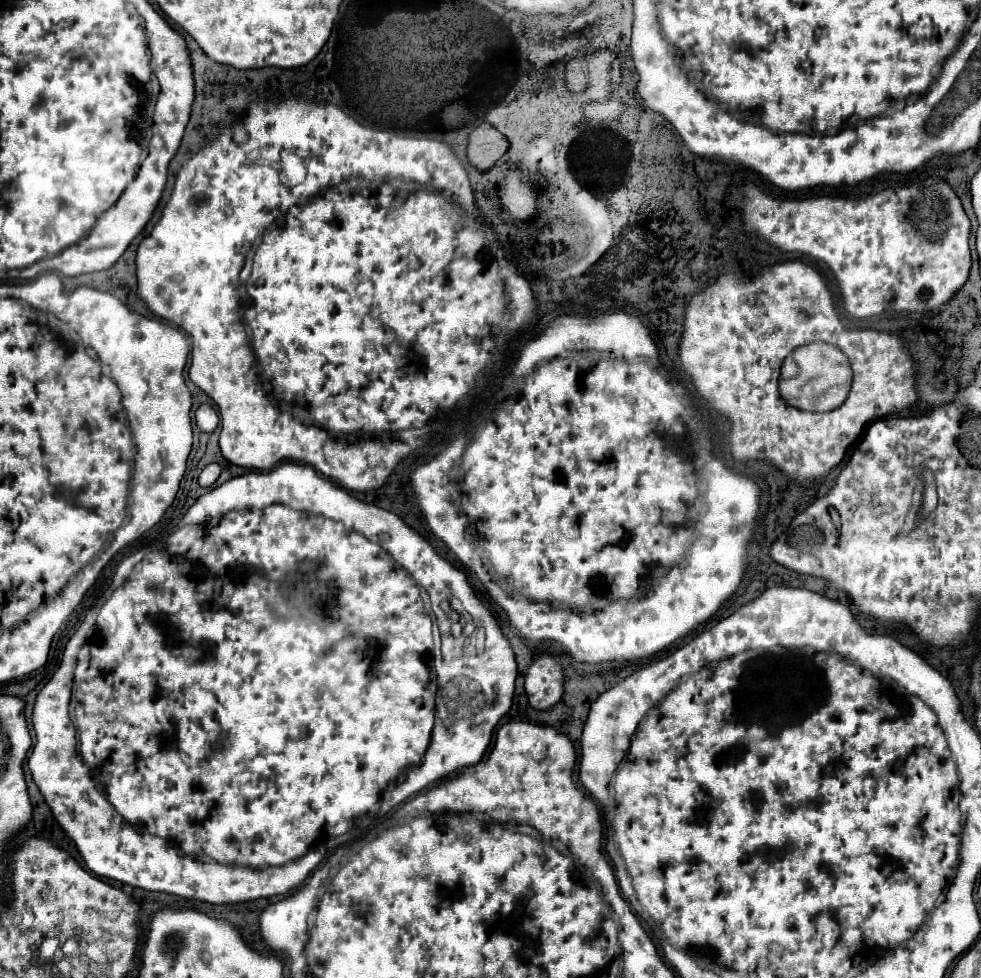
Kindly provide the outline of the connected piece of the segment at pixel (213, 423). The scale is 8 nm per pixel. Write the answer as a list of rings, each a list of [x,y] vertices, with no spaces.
[[[202,404],[196,412],[194,412],[194,418],[196,418],[196,426],[202,430],[202,432],[214,432],[220,418],[216,414],[216,410],[210,406],[210,404]]]

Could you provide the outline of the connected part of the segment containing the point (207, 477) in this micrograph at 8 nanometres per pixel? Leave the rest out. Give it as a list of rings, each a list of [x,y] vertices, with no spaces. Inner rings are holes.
[[[208,464],[208,466],[200,472],[198,482],[200,482],[202,488],[210,488],[210,486],[218,480],[218,476],[220,476],[220,466],[218,466],[218,464]]]

